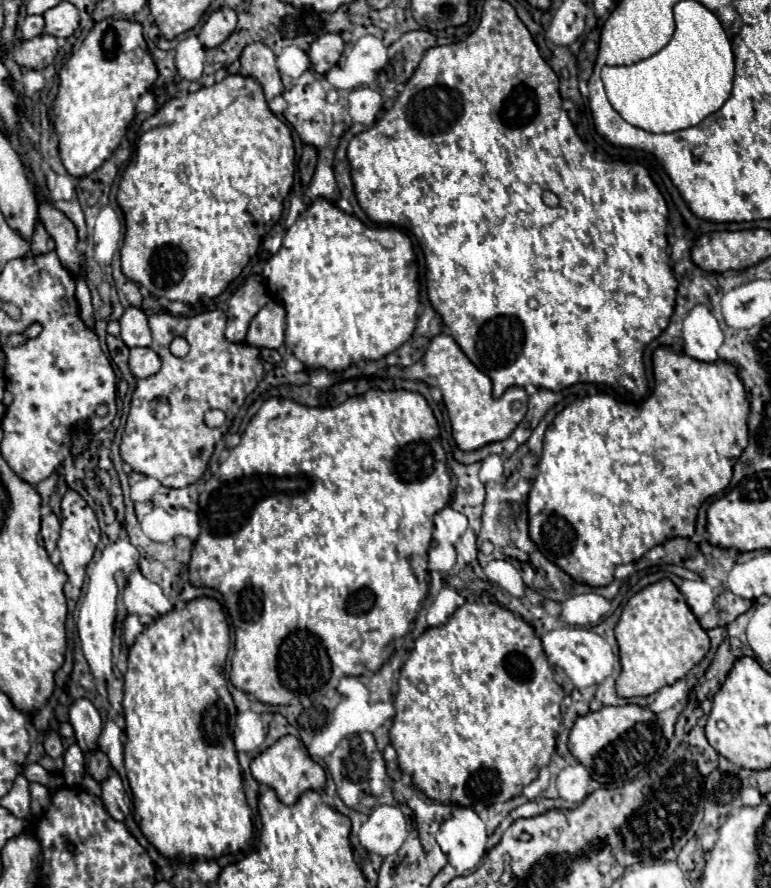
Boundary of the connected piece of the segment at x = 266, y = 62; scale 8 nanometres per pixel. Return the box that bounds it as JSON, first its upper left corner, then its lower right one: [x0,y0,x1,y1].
[240,43,284,101]

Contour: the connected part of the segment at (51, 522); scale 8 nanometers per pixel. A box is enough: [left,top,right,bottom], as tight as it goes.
[42,511,60,553]

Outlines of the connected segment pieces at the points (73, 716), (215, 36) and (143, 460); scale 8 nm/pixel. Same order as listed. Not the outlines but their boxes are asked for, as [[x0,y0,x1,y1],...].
[[70,699,102,753],[198,5,236,47],[120,309,264,487]]

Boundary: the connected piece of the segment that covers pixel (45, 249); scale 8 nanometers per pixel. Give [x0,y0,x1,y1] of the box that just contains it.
[30,225,54,255]

